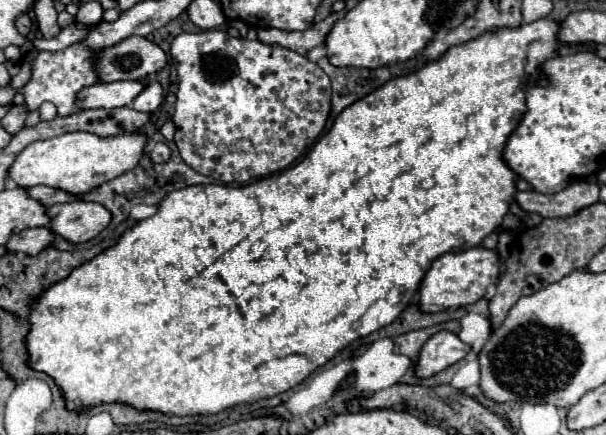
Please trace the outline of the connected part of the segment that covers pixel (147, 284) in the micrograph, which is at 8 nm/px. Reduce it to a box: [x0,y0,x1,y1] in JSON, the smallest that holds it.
[25,18,563,416]

